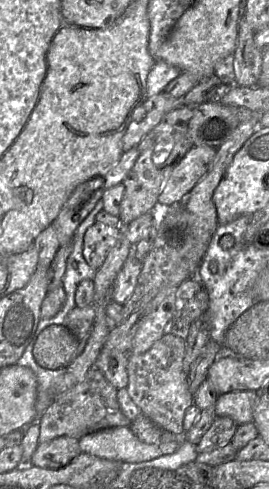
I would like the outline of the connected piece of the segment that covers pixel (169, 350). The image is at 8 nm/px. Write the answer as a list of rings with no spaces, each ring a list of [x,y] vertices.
[[[167,332],[152,347],[143,354],[128,354],[127,392],[134,403],[140,408],[142,414],[148,417],[155,425],[163,431],[174,435],[185,434],[183,420],[186,411],[193,405],[193,396],[188,387],[188,375],[184,371],[184,359],[186,354],[186,343],[183,334]]]

